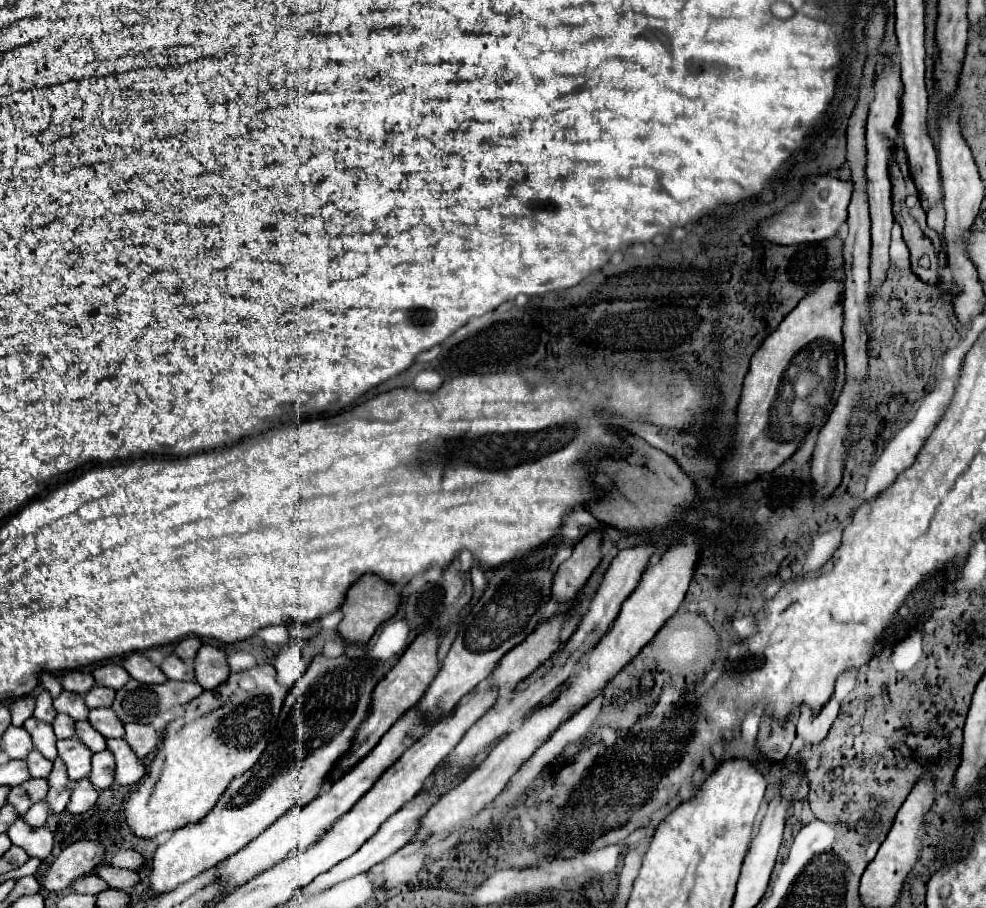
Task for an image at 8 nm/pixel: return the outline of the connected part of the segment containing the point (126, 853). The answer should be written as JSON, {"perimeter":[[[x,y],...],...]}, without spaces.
{"perimeter":[[[117,849],[111,859],[107,859],[109,865],[115,865],[115,867],[123,867],[123,869],[141,869],[145,865],[145,859],[137,853],[137,851],[131,851],[131,849]]]}

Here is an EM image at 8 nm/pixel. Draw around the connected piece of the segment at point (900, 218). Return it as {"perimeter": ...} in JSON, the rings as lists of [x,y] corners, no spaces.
{"perimeter":[[[893,149],[893,157],[891,157],[891,183],[893,183],[893,211],[895,211],[895,221],[903,227],[903,239],[905,239],[909,251],[911,251],[911,267],[913,267],[913,271],[923,281],[937,283],[939,269],[947,263],[947,257],[943,253],[939,235],[933,229],[929,229],[929,225],[925,223],[925,211],[923,211],[921,203],[919,203],[919,191],[917,191],[915,183],[911,181],[907,159],[897,149]]]}

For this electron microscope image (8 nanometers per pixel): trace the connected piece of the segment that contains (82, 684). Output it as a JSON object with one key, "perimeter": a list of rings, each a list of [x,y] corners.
{"perimeter":[[[69,671],[63,679],[61,679],[63,689],[71,691],[71,693],[81,693],[85,695],[87,691],[91,691],[91,687],[95,685],[91,673],[81,673],[81,671]]]}

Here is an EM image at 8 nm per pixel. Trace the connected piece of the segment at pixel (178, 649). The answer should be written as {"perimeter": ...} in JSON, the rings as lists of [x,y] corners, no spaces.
{"perimeter":[[[187,637],[175,645],[175,655],[179,655],[179,659],[183,659],[183,661],[191,661],[191,659],[195,659],[199,647],[201,647],[201,641],[197,637]]]}

